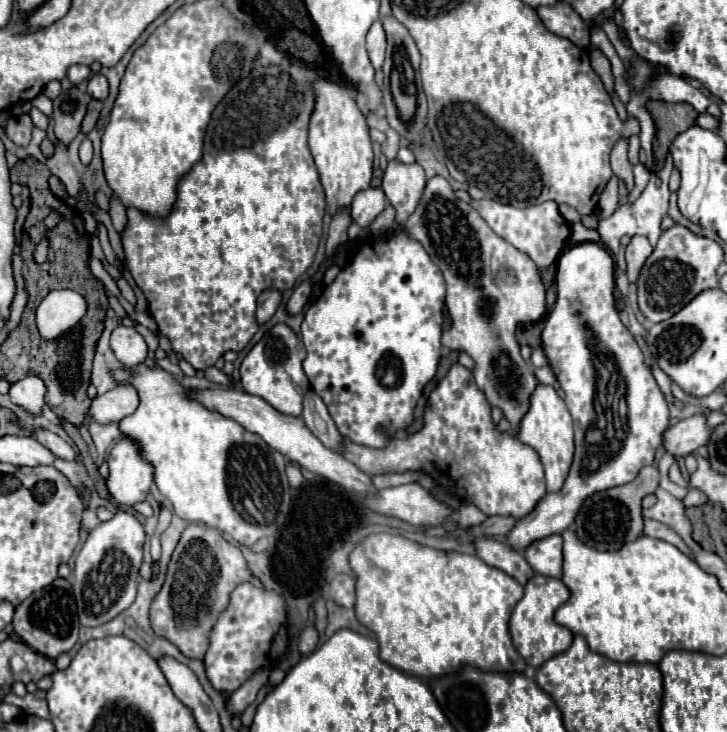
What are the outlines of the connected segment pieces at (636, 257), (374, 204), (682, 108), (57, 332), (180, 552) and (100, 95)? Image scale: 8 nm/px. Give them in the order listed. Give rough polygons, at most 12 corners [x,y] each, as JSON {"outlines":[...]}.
{"outlines":[[[636,235],[626,247],[628,281],[636,283],[652,253],[648,239]],[[382,187],[352,199],[352,219],[368,229],[386,207]],[[650,101],[656,121],[654,159],[662,167],[670,143],[698,117],[688,103]],[[72,289],[50,291],[36,307],[41,337],[53,340],[84,317]],[[188,525],[150,607],[154,633],[202,659],[248,573],[214,527]],[[104,75],[88,79],[92,99],[108,97],[108,81]]]}

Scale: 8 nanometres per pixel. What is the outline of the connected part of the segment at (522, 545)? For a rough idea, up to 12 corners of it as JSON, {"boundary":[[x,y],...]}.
{"boundary":[[560,255],[542,349],[574,417],[562,489],[510,531],[566,531],[634,481],[670,409],[616,311],[614,259]]}

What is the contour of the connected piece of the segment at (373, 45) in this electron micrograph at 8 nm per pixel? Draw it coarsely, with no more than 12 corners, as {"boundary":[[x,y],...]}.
{"boundary":[[380,21],[366,37],[372,67],[384,63],[386,35]]}

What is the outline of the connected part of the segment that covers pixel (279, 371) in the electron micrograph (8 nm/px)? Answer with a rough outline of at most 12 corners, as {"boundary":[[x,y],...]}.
{"boundary":[[278,323],[240,365],[246,393],[298,417],[302,339]]}

